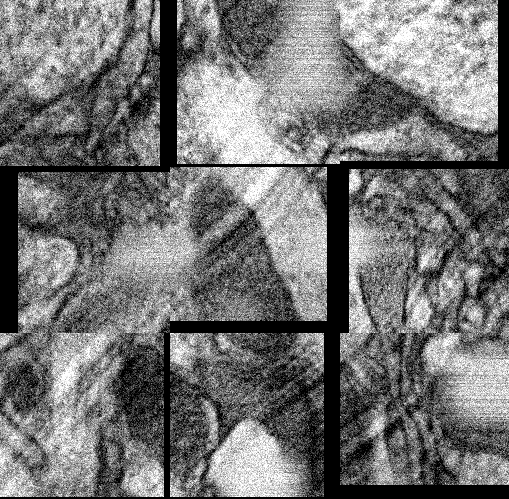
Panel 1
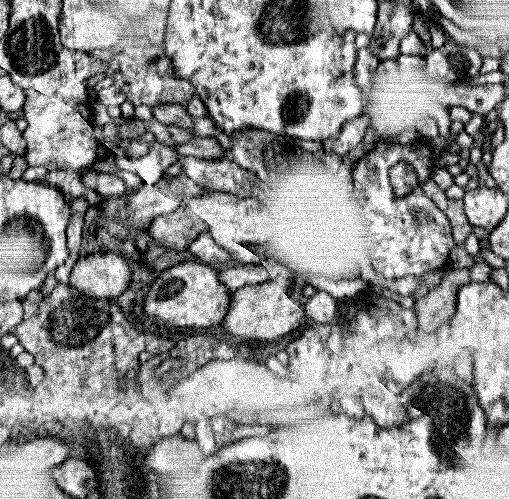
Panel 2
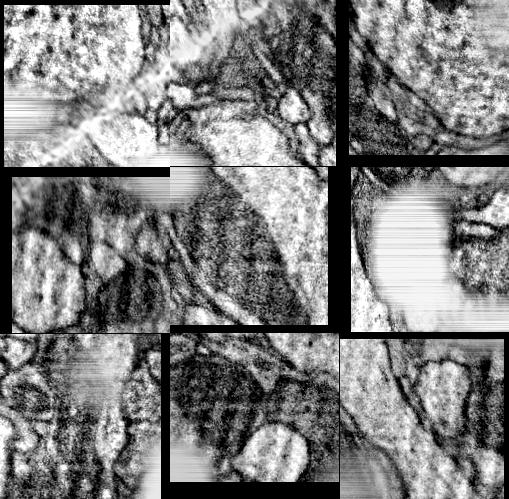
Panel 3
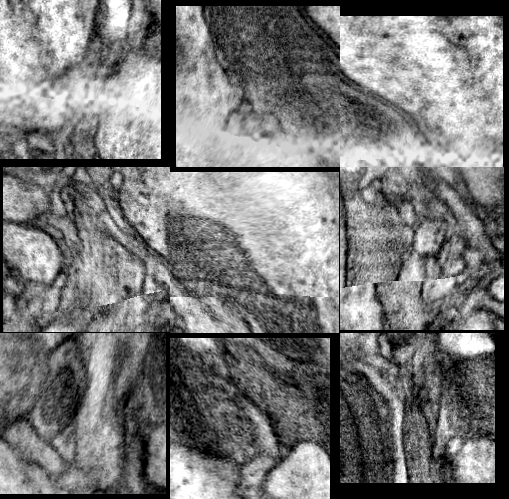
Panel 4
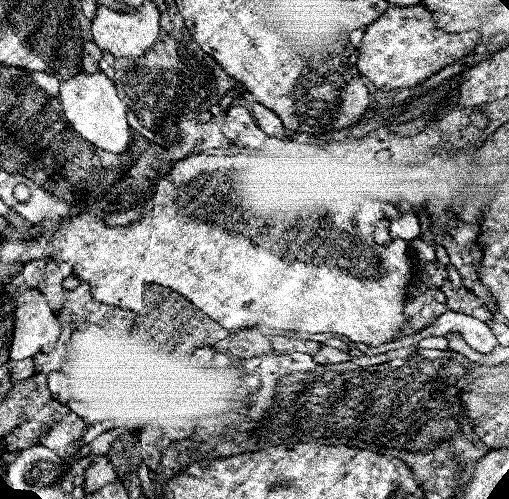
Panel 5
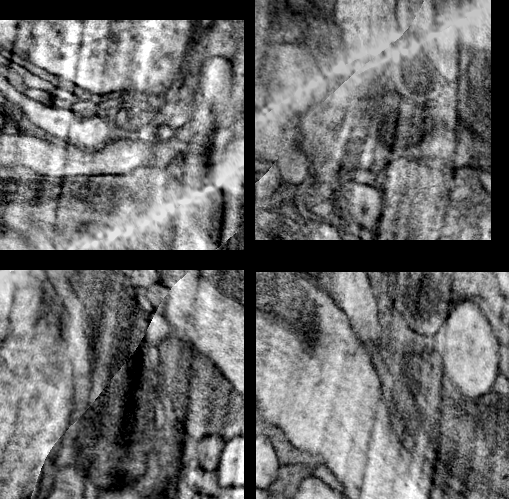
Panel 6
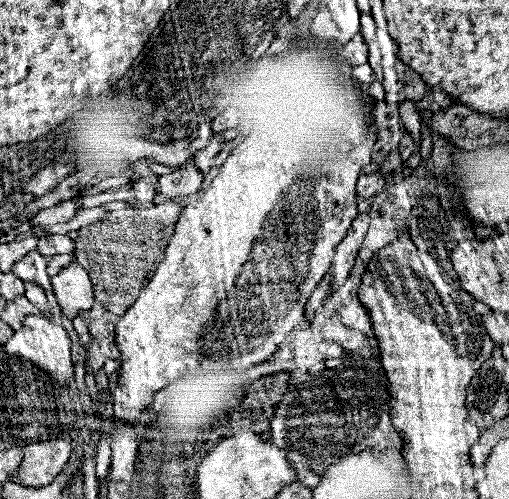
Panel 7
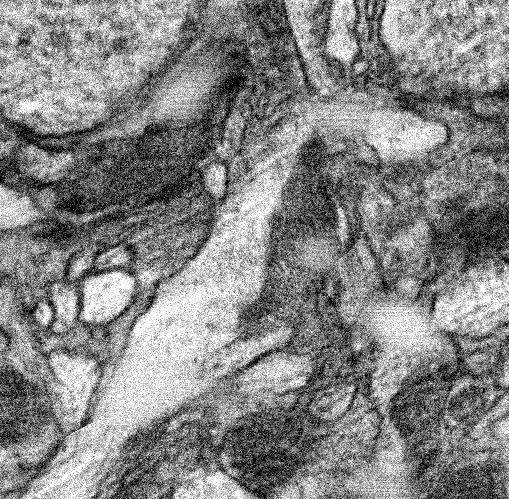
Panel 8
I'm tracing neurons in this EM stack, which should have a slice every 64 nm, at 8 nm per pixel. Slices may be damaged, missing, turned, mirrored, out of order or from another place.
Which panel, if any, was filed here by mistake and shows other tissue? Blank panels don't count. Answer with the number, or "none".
2

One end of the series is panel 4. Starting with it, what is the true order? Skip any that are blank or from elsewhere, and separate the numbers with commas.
4, 1, 7, 5, 3, 8, 6

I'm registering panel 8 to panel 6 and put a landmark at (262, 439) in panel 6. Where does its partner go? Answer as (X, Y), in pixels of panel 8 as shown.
(136, 293)

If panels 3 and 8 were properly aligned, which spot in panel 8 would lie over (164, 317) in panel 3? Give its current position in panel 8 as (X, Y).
(364, 340)

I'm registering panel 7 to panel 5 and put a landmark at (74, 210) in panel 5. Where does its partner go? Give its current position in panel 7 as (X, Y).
(144, 439)

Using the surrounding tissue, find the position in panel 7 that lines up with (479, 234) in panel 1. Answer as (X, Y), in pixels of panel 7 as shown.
(2, 225)

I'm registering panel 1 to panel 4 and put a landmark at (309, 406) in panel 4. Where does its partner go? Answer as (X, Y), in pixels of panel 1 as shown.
(260, 386)

